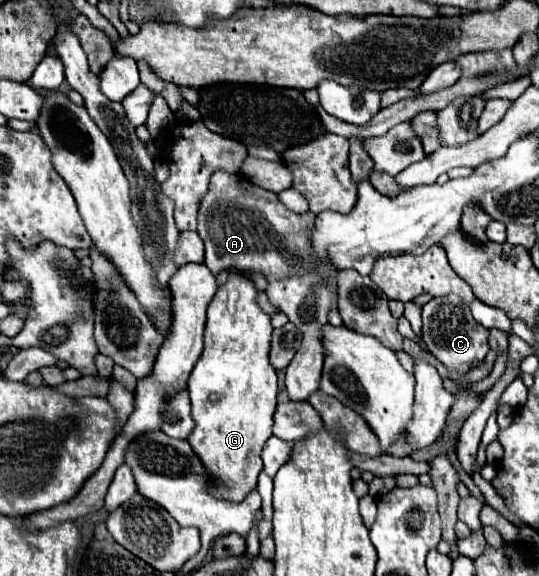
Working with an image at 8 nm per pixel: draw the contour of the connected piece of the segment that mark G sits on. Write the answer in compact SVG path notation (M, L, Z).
M229 274L227 282L217 290L215 298L207 308L205 324L205 348L189 376L189 398L191 398L191 418L195 422L193 434L187 442L193 446L193 452L201 458L209 480L217 488L221 498L239 502L257 486L257 476L263 470L261 450L271 436L273 412L277 404L277 374L269 364L269 344L271 344L271 318L255 302L257 290L249 278L241 274Z

